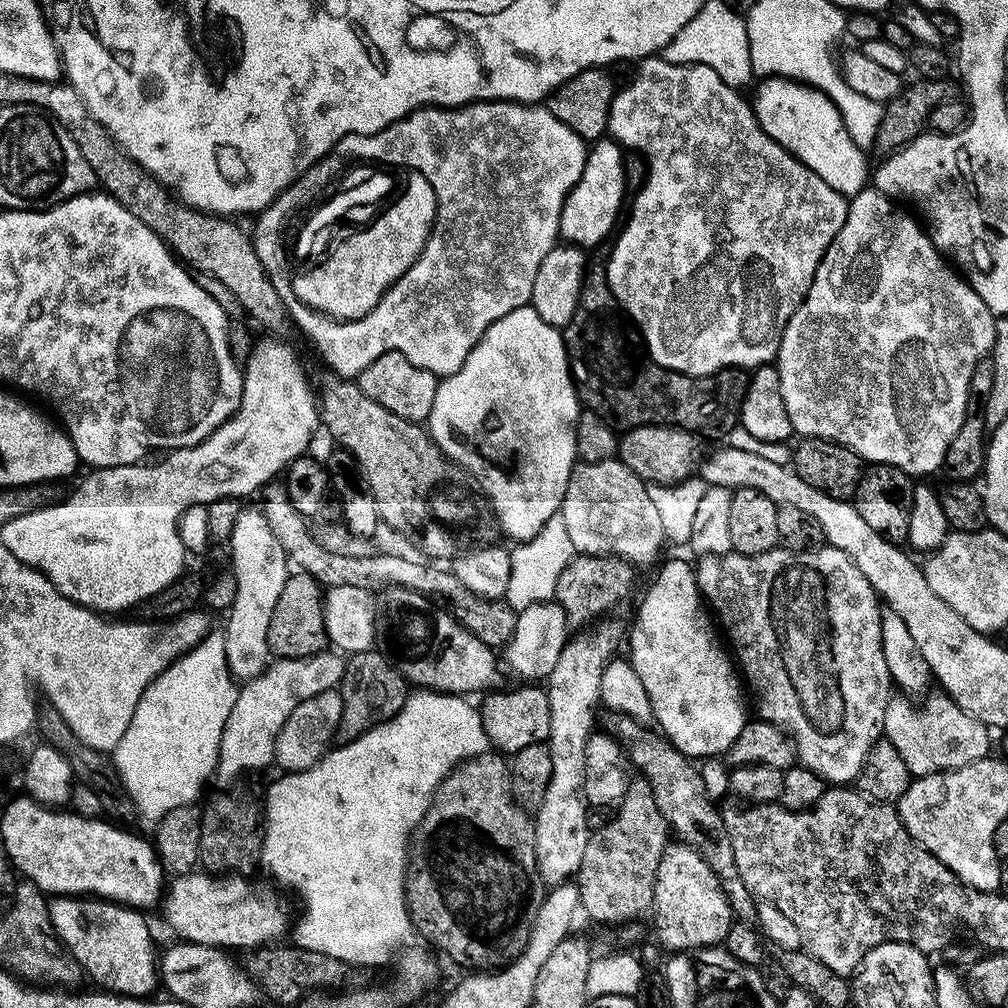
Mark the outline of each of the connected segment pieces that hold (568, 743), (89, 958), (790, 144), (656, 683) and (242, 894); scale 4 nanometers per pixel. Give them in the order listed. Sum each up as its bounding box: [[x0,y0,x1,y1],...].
[[534,624,618,886],[48,896,158,998],[750,76,870,198],[628,563,746,758],[162,872,286,950]]

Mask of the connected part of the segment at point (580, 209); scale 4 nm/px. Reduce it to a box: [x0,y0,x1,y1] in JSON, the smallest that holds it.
[560,138,624,250]

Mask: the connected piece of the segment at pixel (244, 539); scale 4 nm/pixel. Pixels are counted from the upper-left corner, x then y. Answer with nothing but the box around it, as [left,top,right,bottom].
[223,506,290,682]

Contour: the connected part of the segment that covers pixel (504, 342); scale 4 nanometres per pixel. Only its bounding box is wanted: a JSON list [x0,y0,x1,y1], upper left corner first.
[426,306,582,542]

